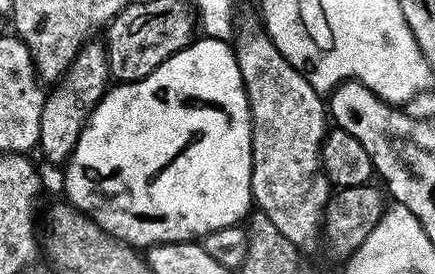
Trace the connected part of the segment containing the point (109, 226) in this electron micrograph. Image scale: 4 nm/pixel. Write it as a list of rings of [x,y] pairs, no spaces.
[[[197,38],[174,53],[162,65],[158,65],[149,75],[139,79],[137,83],[121,83],[113,86],[100,100],[88,123],[78,137],[78,145],[69,157],[64,175],[64,191],[67,202],[90,216],[106,233],[115,239],[121,239],[137,249],[147,249],[159,243],[191,243],[203,240],[204,236],[214,233],[214,229],[226,229],[237,226],[247,220],[253,210],[252,201],[252,122],[248,98],[242,85],[242,73],[236,64],[236,52],[225,40]]]

